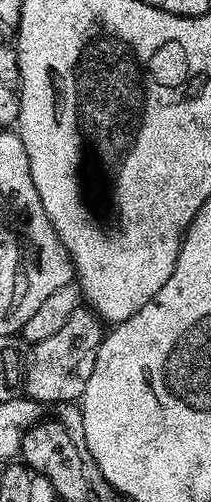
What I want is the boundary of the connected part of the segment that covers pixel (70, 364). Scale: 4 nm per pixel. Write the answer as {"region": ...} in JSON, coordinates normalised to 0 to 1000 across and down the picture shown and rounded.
{"region":[[[384,610],[346,618],[327,641],[213,673],[213,681],[142,695],[128,721],[118,781],[190,809],[327,805],[389,791],[403,769],[422,769],[422,751],[441,747],[441,721],[460,721],[460,697],[498,667],[493,639],[474,637],[427,612]]]}

